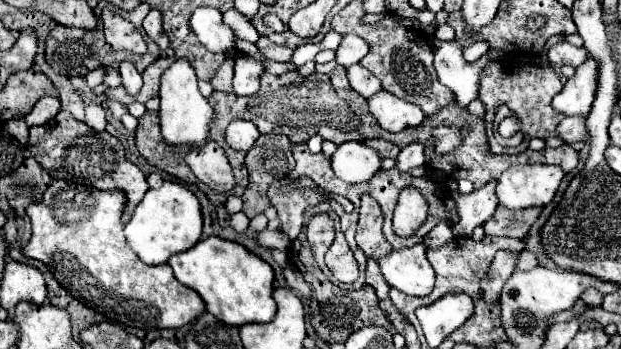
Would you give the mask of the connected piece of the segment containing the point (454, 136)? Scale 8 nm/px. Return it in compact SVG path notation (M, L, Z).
M441 126L439 130L435 130L435 138L437 152L451 152L455 150L455 146L459 146L459 130L451 130L449 126Z

